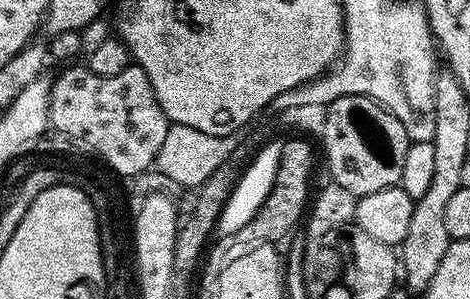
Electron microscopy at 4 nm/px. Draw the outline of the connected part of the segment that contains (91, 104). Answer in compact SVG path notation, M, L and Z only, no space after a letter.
M70 65L55 78L52 83L52 102L50 105L50 126L68 133L74 141L83 139L108 166L122 175L138 177L149 172L155 166L160 145L164 145L164 133L168 120L160 109L154 96L152 85L144 73L144 69L137 65L125 67L112 76L97 75L85 66Z

